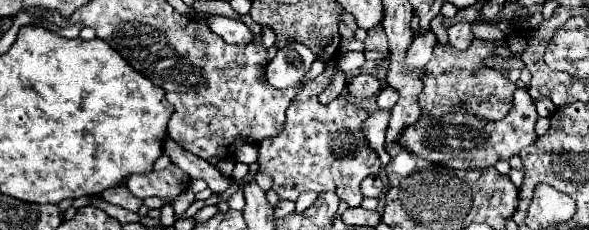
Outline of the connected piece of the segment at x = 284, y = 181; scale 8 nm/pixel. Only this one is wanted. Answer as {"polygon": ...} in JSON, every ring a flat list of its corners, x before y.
{"polygon":[[333,65,301,87,287,109,285,133,259,143,261,173,273,179,271,189,279,199,295,201,297,195,309,189,317,193,335,191,349,207,359,207,363,201,361,181,371,173,379,173,381,161,361,131,363,121,369,117,363,107,351,103,345,95,337,95,329,105,319,103,319,93,331,81,331,69]]}

